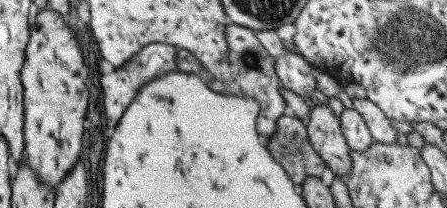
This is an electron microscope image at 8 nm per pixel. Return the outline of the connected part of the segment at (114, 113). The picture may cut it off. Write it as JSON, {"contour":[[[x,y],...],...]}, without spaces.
{"contour":[[[149,44],[143,50],[139,50],[131,60],[127,60],[127,64],[123,64],[123,68],[117,67],[111,74],[102,74],[99,82],[101,90],[103,90],[103,114],[105,114],[105,122],[110,131],[119,122],[121,114],[127,110],[127,104],[131,104],[131,100],[137,96],[137,90],[143,84],[147,84],[155,76],[161,76],[161,70],[163,70],[163,74],[177,70],[175,68],[175,52],[177,50],[169,44]]]}

